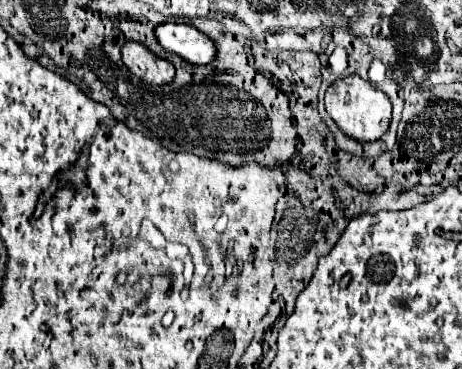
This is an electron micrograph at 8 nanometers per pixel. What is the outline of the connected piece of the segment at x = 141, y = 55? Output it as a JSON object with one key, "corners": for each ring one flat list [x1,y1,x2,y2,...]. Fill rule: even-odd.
{"corners":[[127,41,121,49,121,55,123,55,123,63,127,65,127,69,133,75,137,75,139,79,143,79,145,83,165,85,175,75,173,63,167,61,167,59,157,57,143,43]]}

